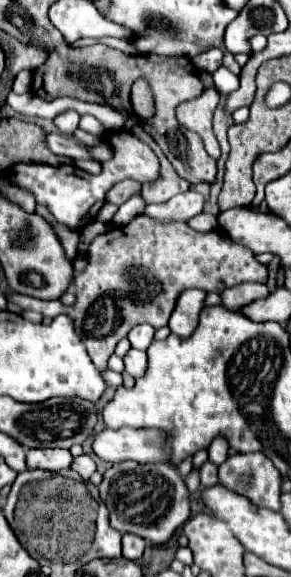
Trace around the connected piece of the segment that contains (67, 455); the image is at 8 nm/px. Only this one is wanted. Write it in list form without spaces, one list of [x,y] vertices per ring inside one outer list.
[[[29,450],[27,452],[27,468],[43,468],[43,470],[51,470],[51,472],[59,472],[69,468],[73,462],[73,456],[69,450]]]

